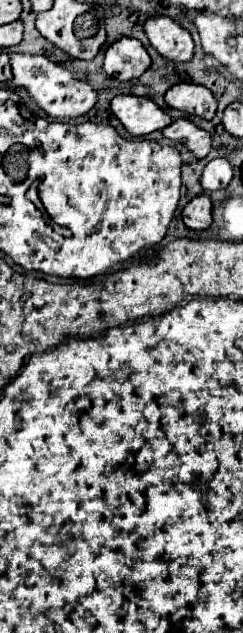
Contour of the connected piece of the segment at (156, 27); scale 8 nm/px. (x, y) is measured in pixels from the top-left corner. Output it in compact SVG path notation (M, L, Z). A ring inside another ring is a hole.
M155 16L145 22L145 34L151 46L167 60L189 62L193 58L193 40L187 30L167 16Z

